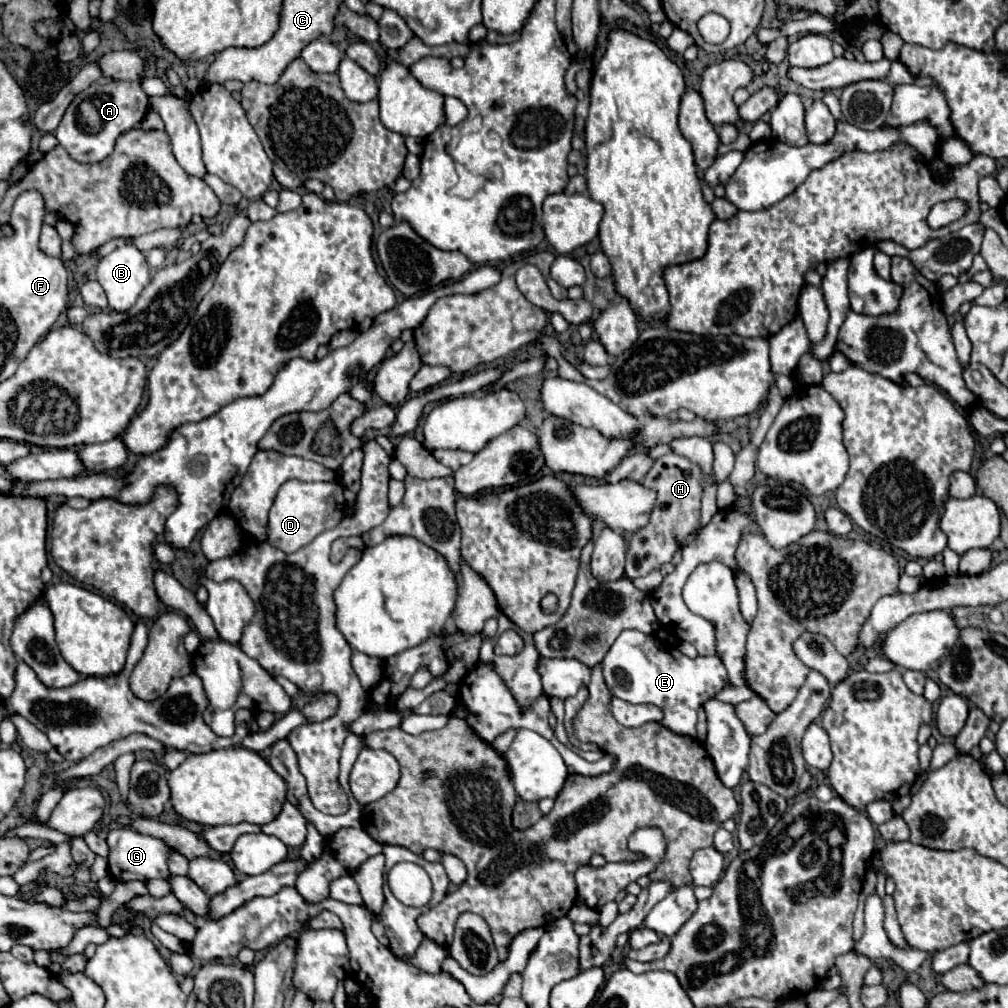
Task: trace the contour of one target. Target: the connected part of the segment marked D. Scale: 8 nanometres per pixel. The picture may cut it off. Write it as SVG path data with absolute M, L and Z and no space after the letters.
M287 480L273 502L267 518L267 542L283 552L295 552L321 532L335 528L345 518L343 486L339 482L299 482Z

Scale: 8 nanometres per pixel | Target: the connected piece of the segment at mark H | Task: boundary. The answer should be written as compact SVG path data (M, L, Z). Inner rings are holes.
M669 452L659 460L655 460L653 468L643 478L643 484L657 492L657 504L653 506L649 524L637 530L631 538L625 564L625 576L631 580L637 576L645 576L651 570L659 568L661 564L669 562L675 550L681 546L679 540L685 540L685 536L697 530L699 526L703 488L701 488L701 470L697 464L689 462L685 456Z

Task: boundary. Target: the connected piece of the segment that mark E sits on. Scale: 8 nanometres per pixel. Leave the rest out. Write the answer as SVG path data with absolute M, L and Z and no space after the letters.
M623 630L603 658L603 674L613 696L631 704L653 704L663 712L661 724L675 734L697 738L697 708L727 686L725 666L717 656L683 656L653 634Z

